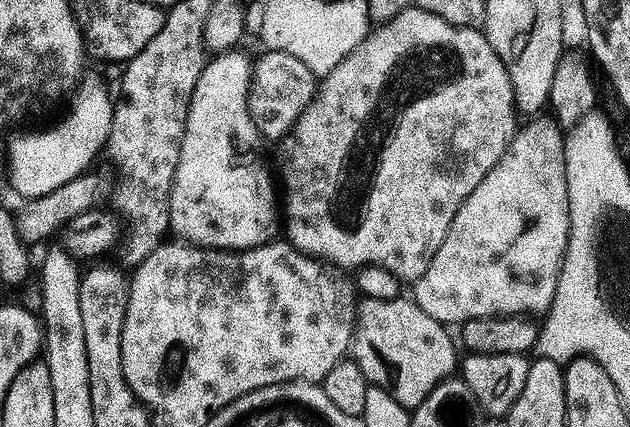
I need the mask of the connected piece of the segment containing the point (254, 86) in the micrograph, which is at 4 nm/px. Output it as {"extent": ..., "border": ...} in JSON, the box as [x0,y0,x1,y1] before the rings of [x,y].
{"extent":[251,51,317,141],"border":[[[267,51],[260,59],[256,58],[251,72],[251,116],[259,129],[259,134],[264,140],[275,139],[282,141],[295,130],[299,118],[309,109],[311,102],[315,100],[317,90],[317,77],[309,69],[305,69],[302,61],[297,57],[289,57],[289,53],[277,53]]]}

